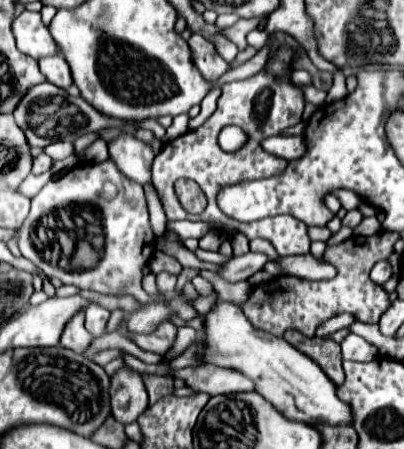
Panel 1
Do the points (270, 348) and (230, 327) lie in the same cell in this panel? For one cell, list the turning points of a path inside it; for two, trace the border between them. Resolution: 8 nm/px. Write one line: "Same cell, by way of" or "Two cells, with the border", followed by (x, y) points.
Same cell, by way of (250, 341)

